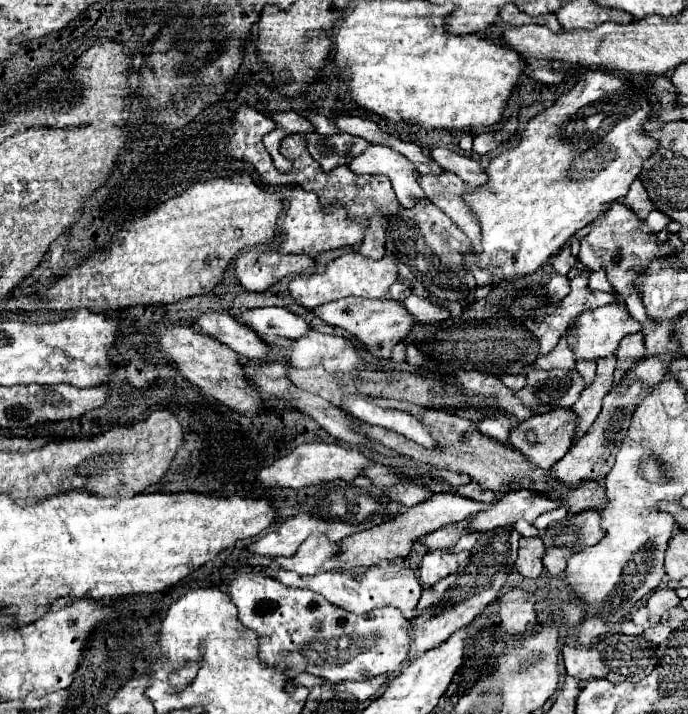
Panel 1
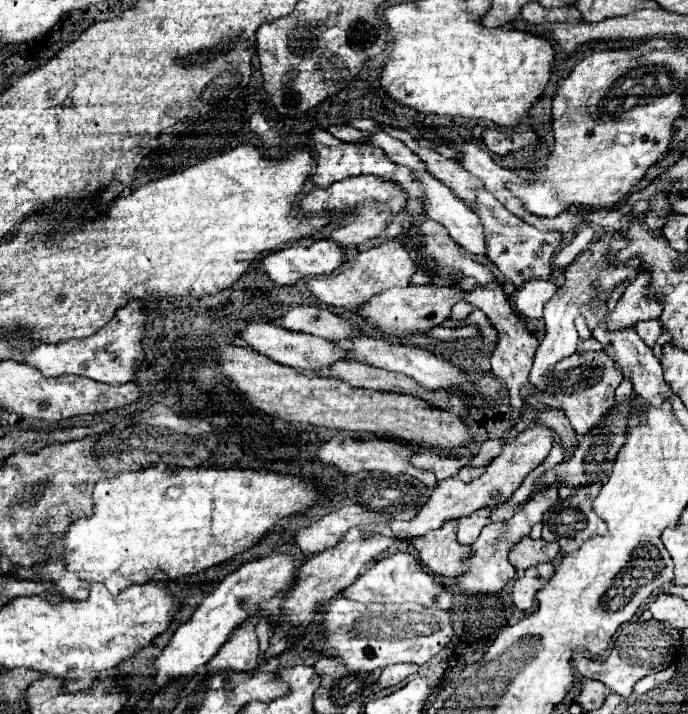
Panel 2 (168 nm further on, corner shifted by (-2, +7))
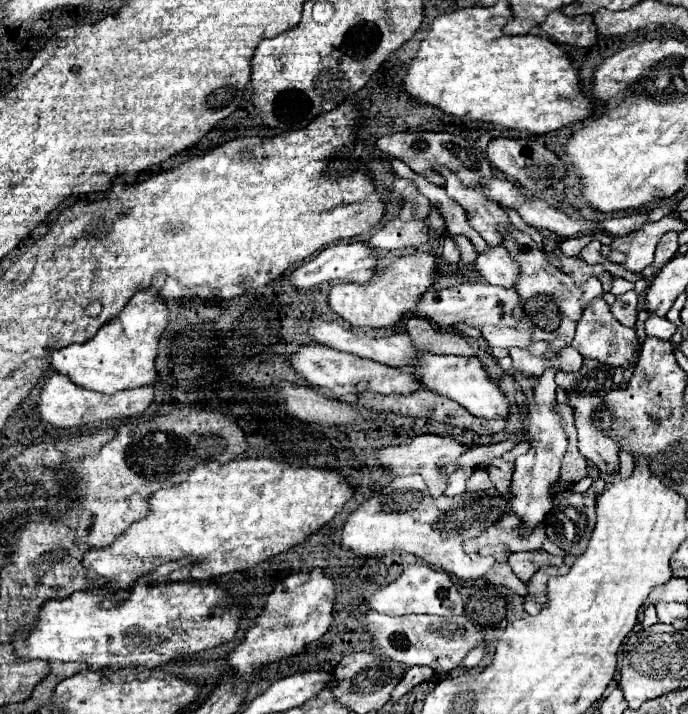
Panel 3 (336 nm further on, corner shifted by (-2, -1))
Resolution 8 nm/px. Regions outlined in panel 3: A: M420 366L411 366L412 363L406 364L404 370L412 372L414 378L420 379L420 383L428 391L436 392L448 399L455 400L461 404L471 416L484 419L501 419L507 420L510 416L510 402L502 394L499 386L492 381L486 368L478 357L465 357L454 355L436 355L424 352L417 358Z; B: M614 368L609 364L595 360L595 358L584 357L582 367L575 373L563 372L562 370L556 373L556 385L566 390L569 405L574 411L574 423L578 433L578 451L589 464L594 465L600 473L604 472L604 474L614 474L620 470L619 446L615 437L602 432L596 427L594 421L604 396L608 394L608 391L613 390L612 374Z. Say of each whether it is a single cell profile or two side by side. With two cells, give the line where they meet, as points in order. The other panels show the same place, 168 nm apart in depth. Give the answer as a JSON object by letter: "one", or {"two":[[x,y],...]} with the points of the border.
{"A":"one","B":"one"}

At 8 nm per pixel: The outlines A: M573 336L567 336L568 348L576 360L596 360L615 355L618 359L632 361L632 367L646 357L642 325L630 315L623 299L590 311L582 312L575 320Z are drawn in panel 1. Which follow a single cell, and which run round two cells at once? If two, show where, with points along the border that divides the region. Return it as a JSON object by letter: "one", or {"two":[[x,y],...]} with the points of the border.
{"A":{"two":[[641,332],[628,334],[618,344],[615,354]]}}

